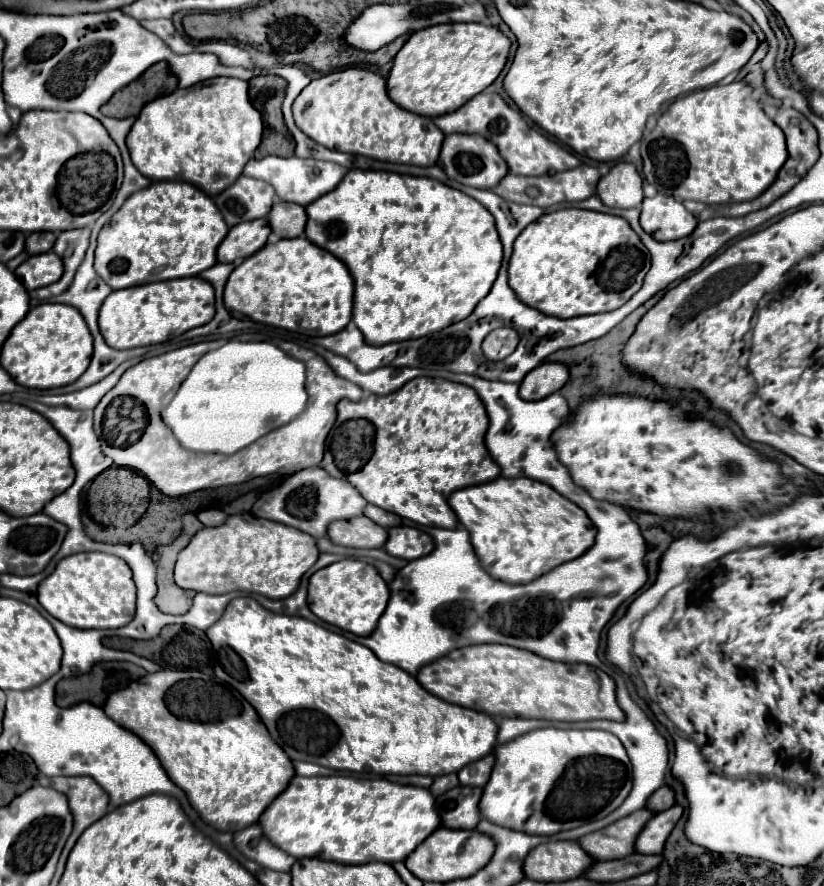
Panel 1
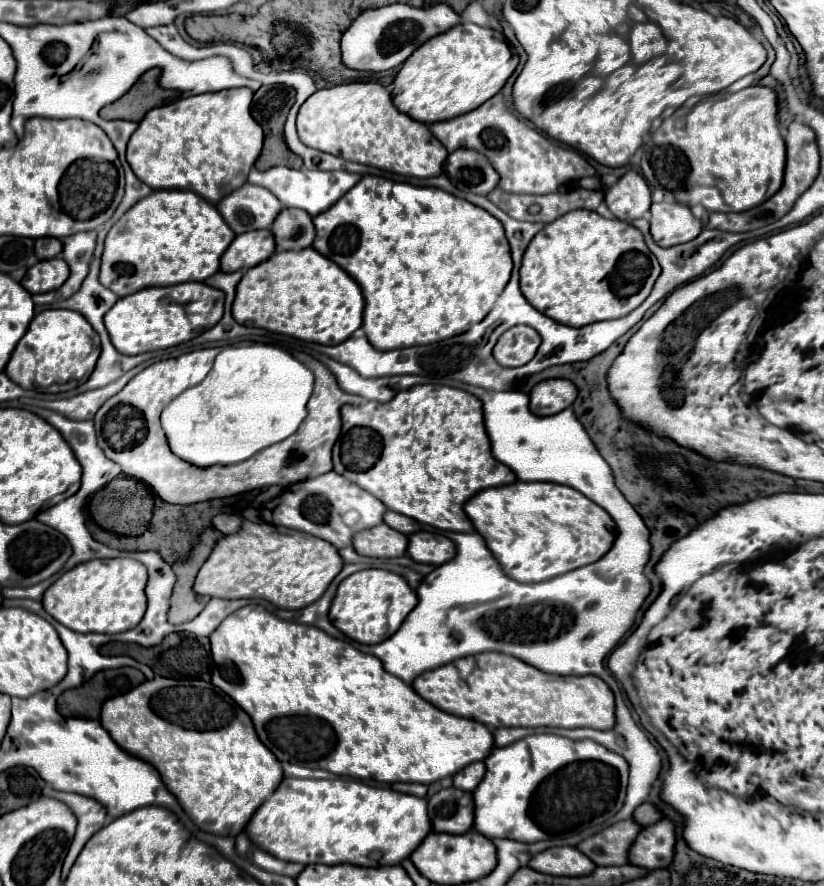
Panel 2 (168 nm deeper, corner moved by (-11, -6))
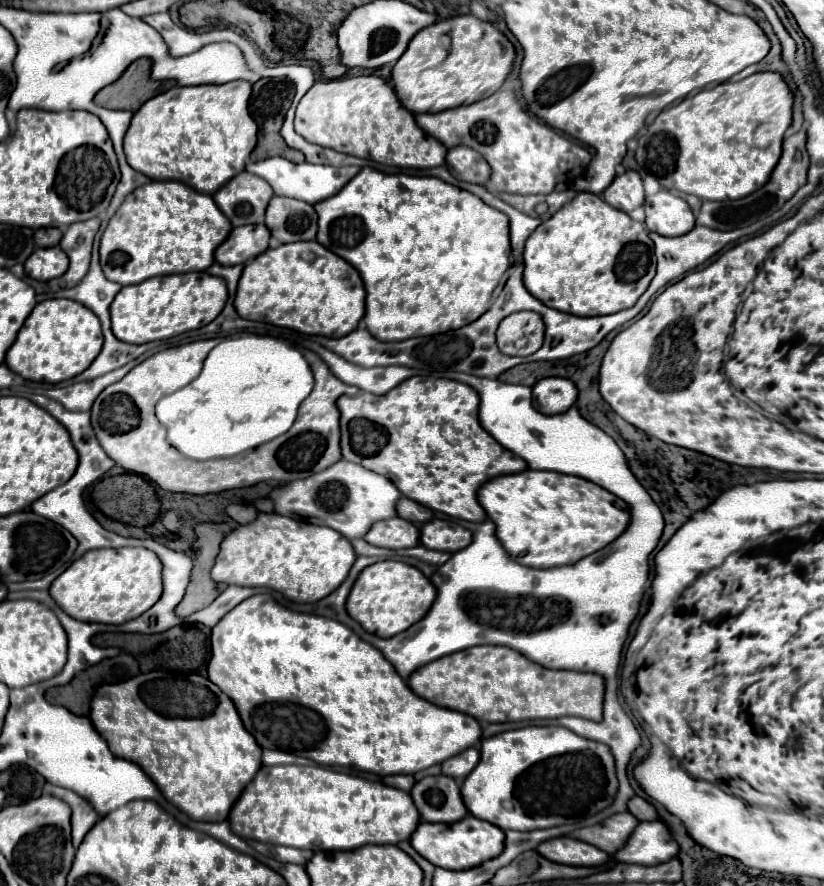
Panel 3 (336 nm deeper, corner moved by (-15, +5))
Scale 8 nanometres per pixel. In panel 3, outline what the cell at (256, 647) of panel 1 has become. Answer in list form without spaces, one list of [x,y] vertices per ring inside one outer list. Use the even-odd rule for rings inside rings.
[[[256,594],[244,602],[240,602],[240,606],[236,606],[234,610],[230,610],[214,628],[212,628],[212,658],[208,662],[208,680],[214,682],[228,698],[232,698],[244,728],[254,736],[256,744],[260,744],[260,748],[272,748],[272,750],[282,750],[282,752],[290,752],[296,756],[304,756],[310,758],[318,764],[324,766],[354,766],[378,776],[388,776],[388,774],[416,774],[424,768],[430,768],[434,764],[444,762],[446,758],[464,752],[468,746],[476,746],[480,742],[482,730],[480,724],[472,718],[466,716],[462,712],[456,710],[448,710],[448,708],[438,708],[426,700],[422,700],[420,696],[416,696],[410,686],[396,674],[396,670],[392,668],[392,664],[384,658],[384,654],[380,654],[380,650],[376,650],[372,644],[360,640],[348,626],[344,626],[338,620],[332,618],[324,618],[324,616],[316,616],[316,614],[302,614],[302,612],[294,612],[282,604],[278,604],[270,594]]]

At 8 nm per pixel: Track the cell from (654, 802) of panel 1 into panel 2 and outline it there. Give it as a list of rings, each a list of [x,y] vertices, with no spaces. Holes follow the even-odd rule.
[[[646,801],[646,803],[642,803],[636,811],[634,811],[634,821],[636,823],[640,823],[642,827],[648,827],[648,825],[654,825],[656,821],[660,821],[662,819],[662,813],[650,803],[650,801]]]

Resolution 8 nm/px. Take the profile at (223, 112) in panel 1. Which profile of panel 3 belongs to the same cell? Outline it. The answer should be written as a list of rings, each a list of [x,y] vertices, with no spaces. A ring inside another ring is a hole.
[[[238,80],[238,82],[230,82],[230,84],[220,85],[198,85],[198,86],[174,86],[154,98],[150,98],[148,102],[144,102],[140,106],[138,112],[134,112],[132,116],[132,122],[130,122],[130,128],[126,130],[126,136],[124,136],[124,154],[126,154],[126,160],[128,164],[136,170],[136,172],[142,172],[146,174],[148,178],[152,180],[180,180],[188,186],[192,186],[194,190],[198,192],[204,192],[204,194],[214,194],[220,186],[224,186],[230,178],[234,178],[236,174],[240,174],[244,170],[244,162],[246,158],[250,156],[250,152],[254,150],[256,146],[256,134],[258,134],[258,126],[256,122],[250,118],[248,114],[248,98],[250,98],[250,92],[252,92],[252,84],[250,82],[244,82],[244,80]]]

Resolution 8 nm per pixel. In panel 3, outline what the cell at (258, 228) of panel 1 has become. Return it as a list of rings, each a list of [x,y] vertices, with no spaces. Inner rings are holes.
[[[264,224],[256,226],[240,226],[230,232],[226,242],[216,250],[214,258],[222,266],[244,264],[256,256],[260,256],[268,248],[270,232]]]

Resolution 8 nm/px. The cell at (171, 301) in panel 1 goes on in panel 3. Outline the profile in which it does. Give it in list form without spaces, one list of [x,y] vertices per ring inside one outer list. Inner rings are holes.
[[[186,272],[172,276],[154,276],[134,286],[122,288],[112,306],[112,332],[128,344],[146,344],[164,340],[186,330],[196,330],[210,324],[224,308],[228,298],[226,282],[208,272]]]

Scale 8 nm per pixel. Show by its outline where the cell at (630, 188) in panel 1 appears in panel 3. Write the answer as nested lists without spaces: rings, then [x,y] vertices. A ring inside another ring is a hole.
[[[628,170],[622,176],[616,176],[612,184],[604,190],[604,200],[622,212],[630,212],[644,204],[644,186],[638,172]]]

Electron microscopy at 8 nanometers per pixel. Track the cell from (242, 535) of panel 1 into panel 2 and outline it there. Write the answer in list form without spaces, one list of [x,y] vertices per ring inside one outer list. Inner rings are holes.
[[[244,521],[238,533],[216,541],[196,575],[194,593],[220,599],[266,599],[280,609],[302,609],[322,597],[342,565],[338,549],[328,541],[294,529]]]

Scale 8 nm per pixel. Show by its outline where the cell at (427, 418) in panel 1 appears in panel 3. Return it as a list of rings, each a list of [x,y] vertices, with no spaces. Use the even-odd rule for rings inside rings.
[[[412,376],[404,382],[400,382],[400,386],[396,386],[392,392],[388,394],[382,394],[382,396],[376,396],[376,394],[358,394],[358,396],[340,396],[338,402],[336,402],[338,410],[340,410],[340,430],[342,430],[342,456],[348,460],[348,462],[354,462],[354,464],[360,464],[376,474],[382,474],[386,476],[388,480],[394,482],[394,486],[402,492],[402,496],[410,498],[410,500],[416,500],[420,502],[422,506],[428,506],[430,510],[436,510],[436,512],[442,512],[442,514],[448,514],[452,518],[460,518],[460,520],[468,520],[468,522],[484,522],[486,520],[486,510],[478,504],[478,498],[476,498],[476,492],[478,488],[496,478],[496,476],[502,476],[502,474],[516,474],[516,472],[524,472],[528,468],[528,464],[512,454],[510,450],[506,450],[502,444],[498,444],[478,422],[478,394],[462,384],[462,382],[454,382],[454,380],[446,380],[446,378],[426,378],[426,376]]]

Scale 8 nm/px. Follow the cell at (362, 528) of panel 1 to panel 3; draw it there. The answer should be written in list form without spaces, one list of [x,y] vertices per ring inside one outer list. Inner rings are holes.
[[[394,516],[390,520],[376,522],[372,530],[364,536],[364,540],[370,542],[372,546],[392,548],[392,550],[412,548],[420,544],[420,528],[416,528],[416,524],[400,516]]]

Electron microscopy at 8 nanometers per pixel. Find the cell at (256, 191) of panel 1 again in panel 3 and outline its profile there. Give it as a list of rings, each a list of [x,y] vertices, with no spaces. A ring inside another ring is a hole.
[[[240,172],[212,198],[232,226],[246,226],[264,222],[264,212],[272,196],[274,192],[266,180],[250,172]]]

